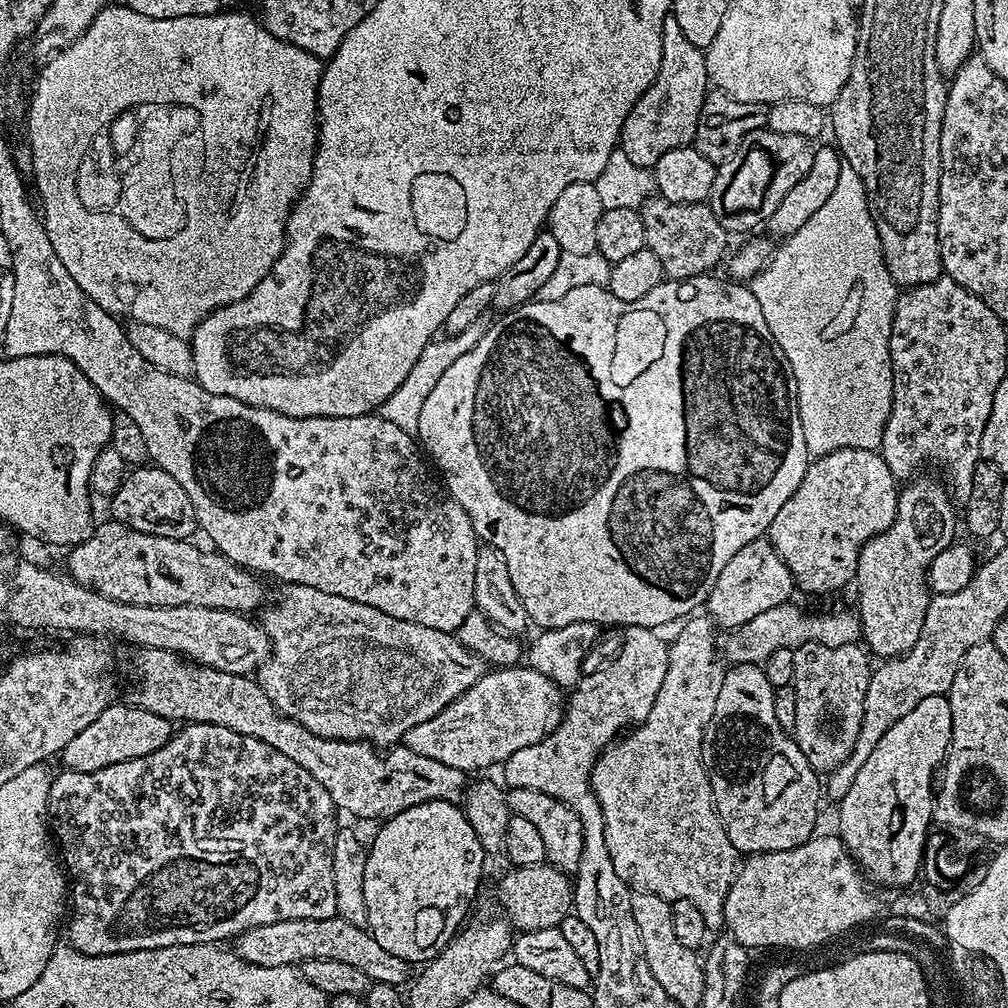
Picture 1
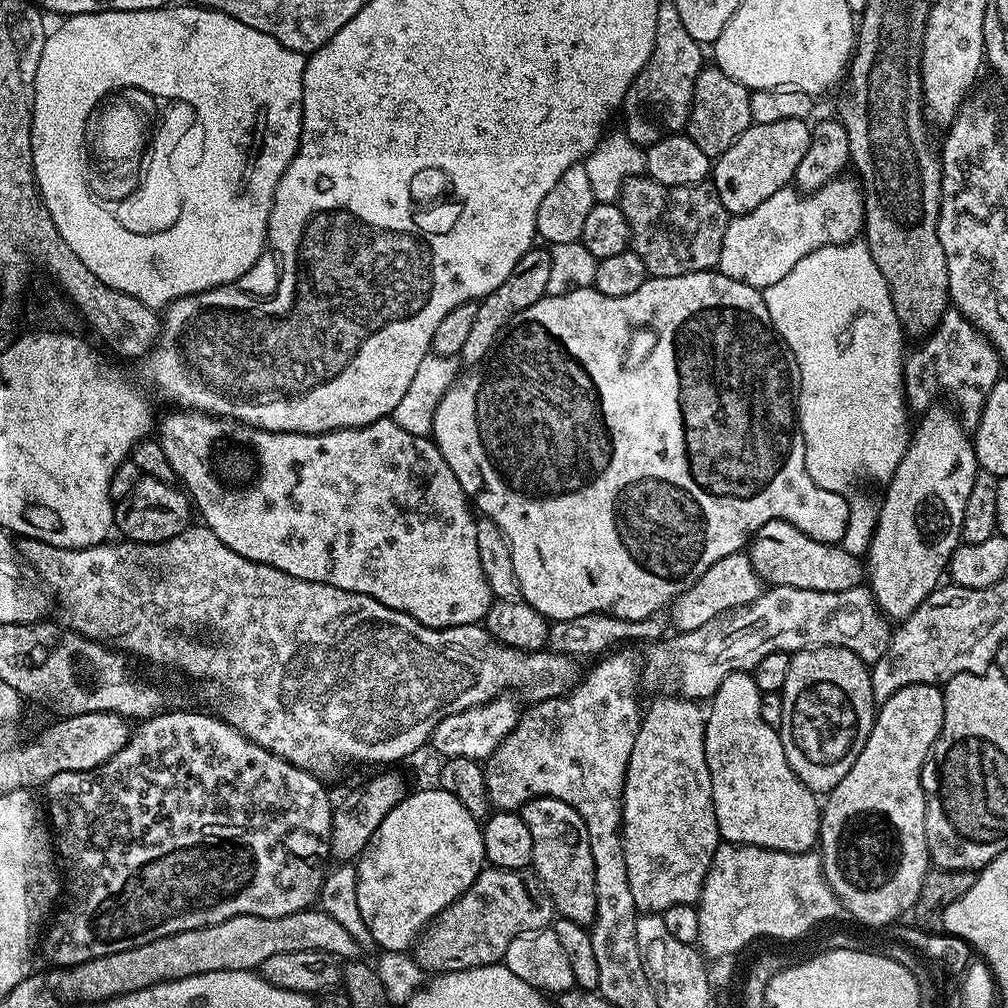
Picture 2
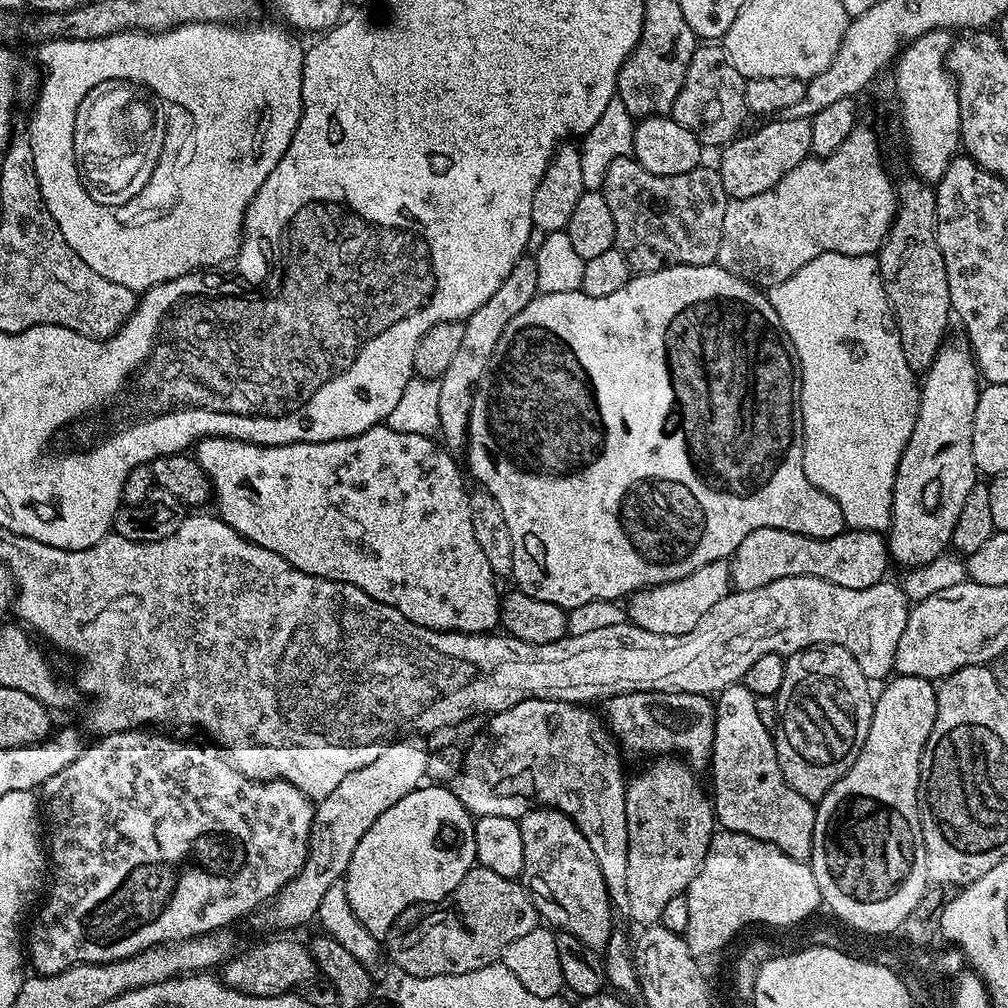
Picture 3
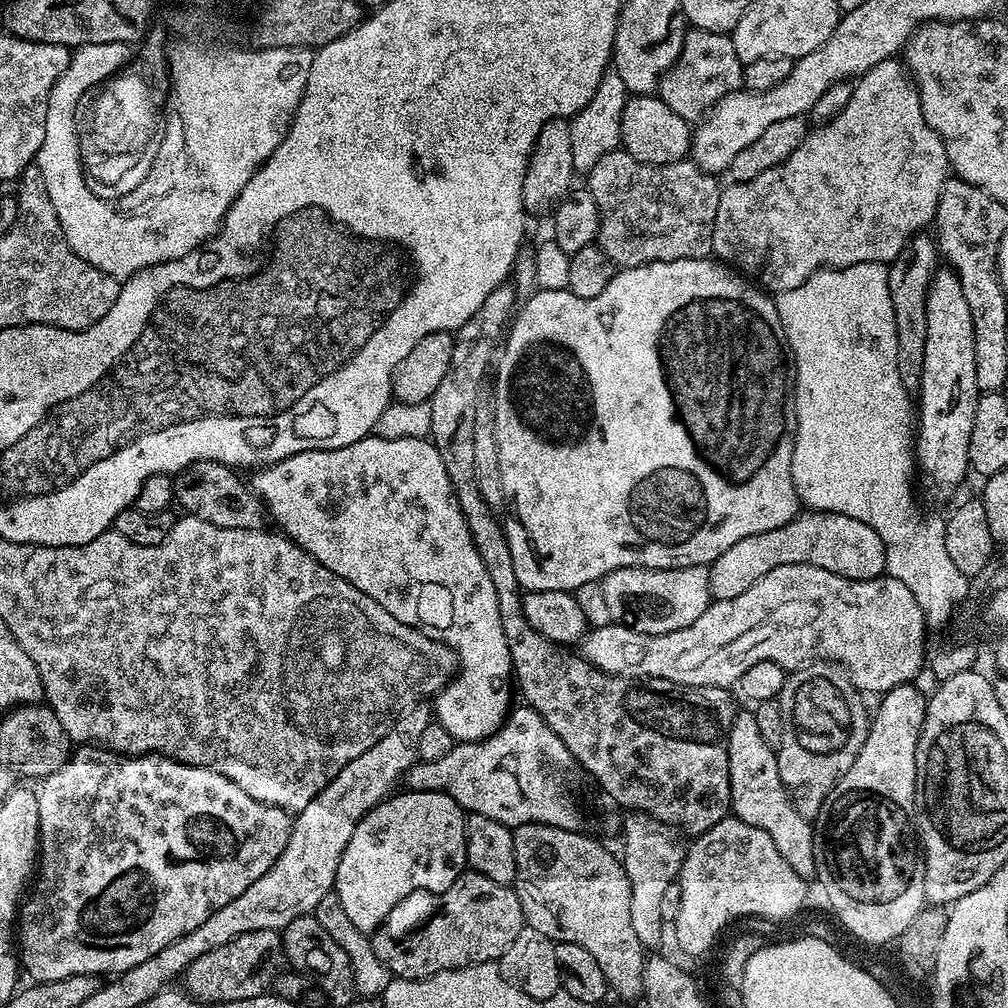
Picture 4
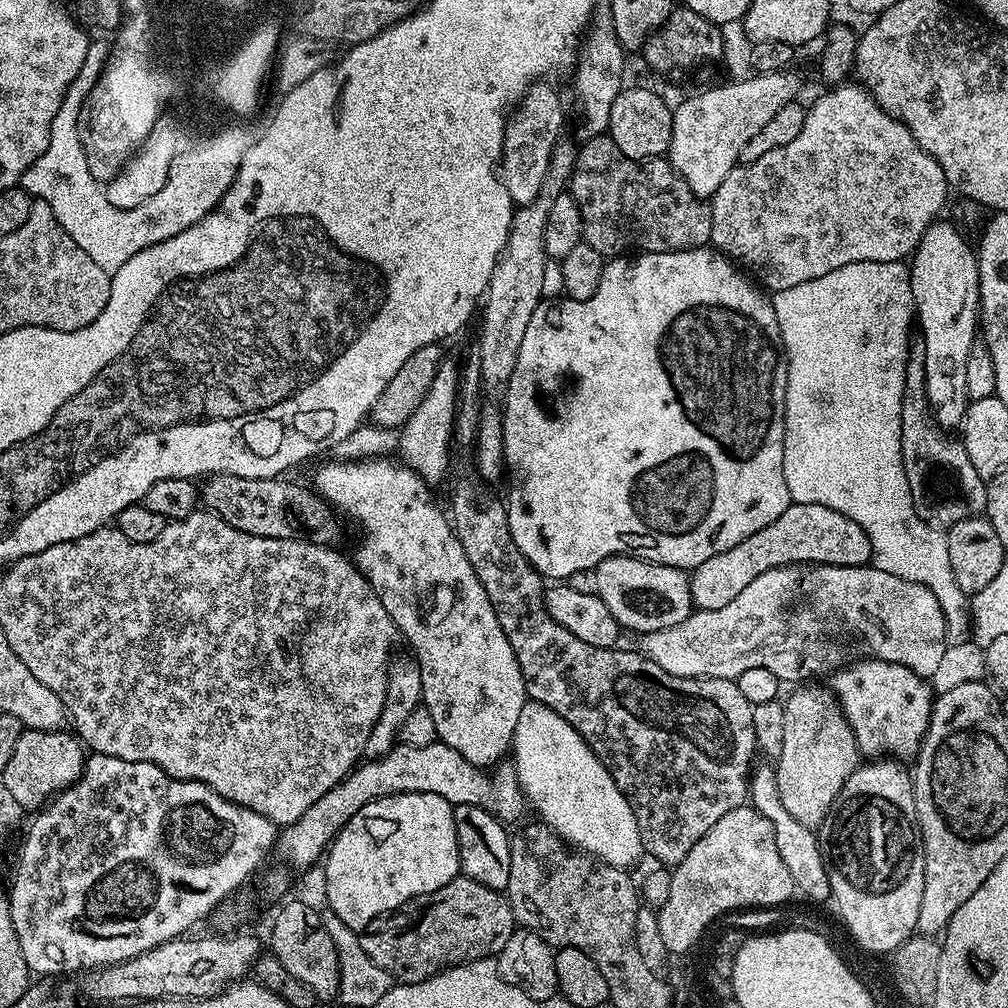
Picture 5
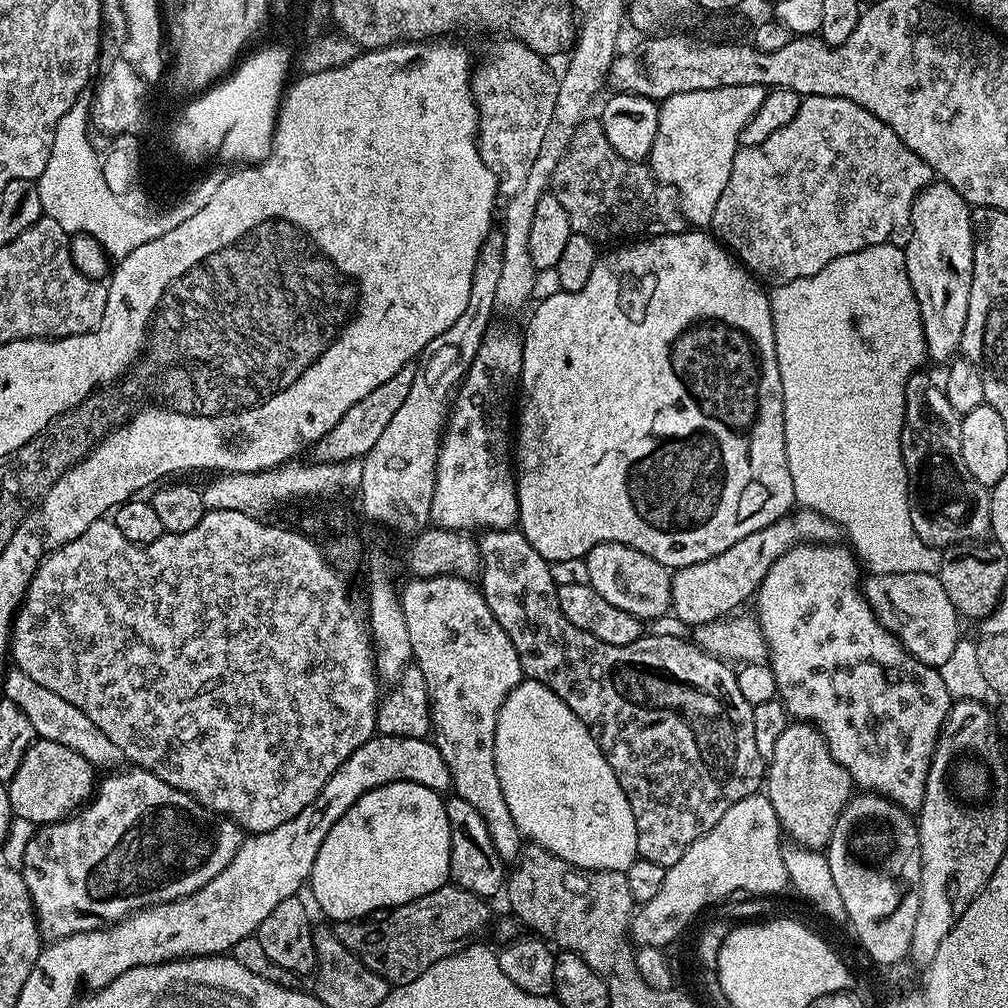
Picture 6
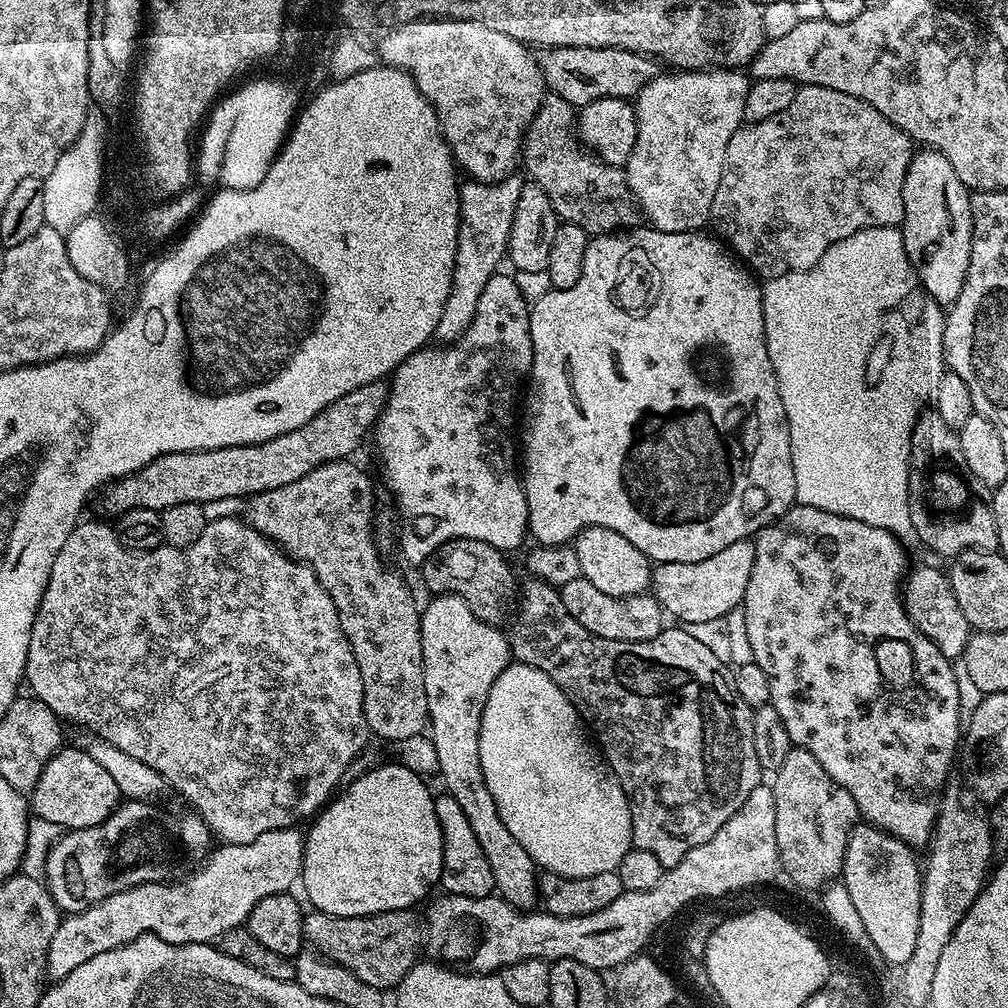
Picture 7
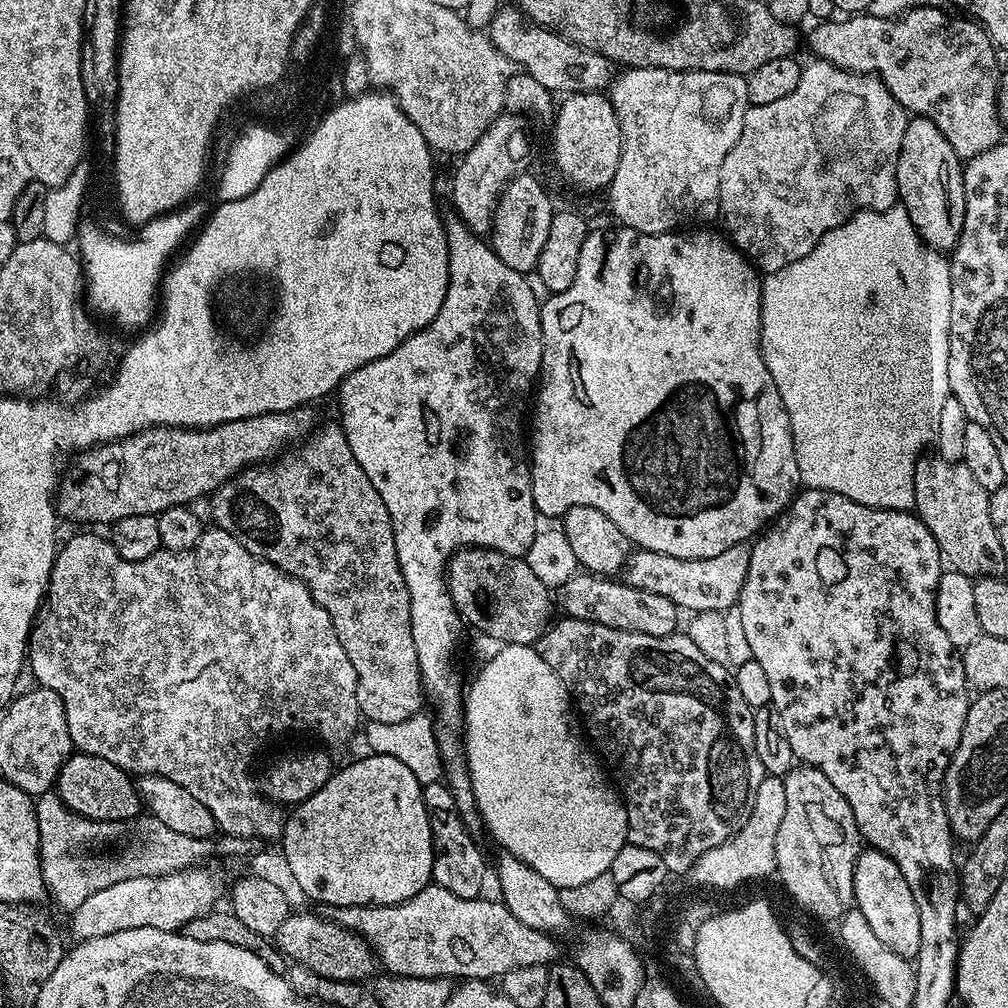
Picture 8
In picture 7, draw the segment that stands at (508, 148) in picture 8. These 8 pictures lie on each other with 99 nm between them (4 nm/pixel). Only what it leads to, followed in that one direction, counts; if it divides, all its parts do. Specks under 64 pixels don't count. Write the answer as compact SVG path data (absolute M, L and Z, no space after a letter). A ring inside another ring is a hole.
M519 175L507 176L496 184L481 182L466 182L460 184L460 225L458 226L458 242L456 243L456 257L454 258L454 274L452 275L452 289L450 298L442 310L442 318L436 327L435 339L441 345L455 344L461 334L470 326L474 314L478 310L478 298L482 298L482 290L486 290L486 282L497 275L500 263L505 263L508 254L508 239L510 226L514 222L514 210L518 206L520 191L524 189L525 181L519 180Z

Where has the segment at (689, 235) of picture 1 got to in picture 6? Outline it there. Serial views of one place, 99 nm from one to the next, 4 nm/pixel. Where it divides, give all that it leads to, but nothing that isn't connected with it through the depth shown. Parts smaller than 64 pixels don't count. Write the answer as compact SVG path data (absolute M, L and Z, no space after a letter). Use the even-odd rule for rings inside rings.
M585 118L574 130L566 154L562 154L552 175L550 192L558 198L558 202L562 202L562 210L566 210L570 218L573 233L590 238L600 246L604 246L607 240L632 242L637 238L669 236L675 232L685 231L686 228L676 190L668 184L661 184L653 176L652 169L647 163L622 158L618 150L610 146L610 138L606 138L604 128L596 118Z

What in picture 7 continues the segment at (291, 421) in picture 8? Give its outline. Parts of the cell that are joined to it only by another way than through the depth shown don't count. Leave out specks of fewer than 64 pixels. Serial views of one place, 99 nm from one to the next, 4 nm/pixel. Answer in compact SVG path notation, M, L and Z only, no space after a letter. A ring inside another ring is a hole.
M375 380L358 390L350 390L350 394L342 394L326 410L322 410L306 426L298 430L290 430L290 434L282 434L273 440L267 440L261 444L250 446L230 446L218 450L198 450L197 452L175 452L154 458L140 472L133 476L126 476L111 489L108 496L108 504L113 508L113 513L129 512L135 508L145 508L155 512L163 512L170 506L178 506L182 502L194 502L204 504L212 499L222 498L251 498L266 490L278 490L282 486L290 486L290 482L298 482L310 470L314 470L323 464L329 464L335 460L346 460L355 457L360 443L369 439L370 433L375 429L376 419L380 417L380 411L384 408L384 402L388 394L388 384L384 380Z

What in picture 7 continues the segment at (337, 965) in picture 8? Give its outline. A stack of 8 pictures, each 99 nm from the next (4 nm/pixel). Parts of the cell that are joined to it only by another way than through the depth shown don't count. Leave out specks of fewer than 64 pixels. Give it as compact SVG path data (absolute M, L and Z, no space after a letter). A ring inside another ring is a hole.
M403 908L380 912L376 916L338 918L314 911L303 917L303 939L321 956L350 970L355 977L362 978L366 986L381 990L395 989L418 963L419 956L416 955L422 952L422 920L416 914Z

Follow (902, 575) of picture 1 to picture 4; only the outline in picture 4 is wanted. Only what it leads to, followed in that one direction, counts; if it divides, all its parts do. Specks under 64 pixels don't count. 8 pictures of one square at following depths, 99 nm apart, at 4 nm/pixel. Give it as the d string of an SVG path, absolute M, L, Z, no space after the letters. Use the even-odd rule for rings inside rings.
M937 267L936 273L932 275L932 281L928 287L928 297L926 298L926 362L922 366L922 378L918 389L918 427L914 432L914 460L924 471L924 476L936 488L952 488L955 484L960 484L964 480L964 475L969 475L970 465L968 463L968 447L970 446L970 430L974 430L974 410L978 406L981 398L981 390L978 386L978 377L974 374L974 322L970 314L970 305L966 302L966 294L962 292L962 286L956 273L951 267Z

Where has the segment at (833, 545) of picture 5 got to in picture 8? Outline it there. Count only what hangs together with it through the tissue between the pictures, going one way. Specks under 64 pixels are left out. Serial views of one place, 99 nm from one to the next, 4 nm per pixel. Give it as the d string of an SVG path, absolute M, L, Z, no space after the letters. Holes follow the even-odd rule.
M742 543L730 546L730 550L722 550L722 554L714 554L714 558L687 560L670 558L670 554L658 554L641 548L629 555L622 569L622 580L638 590L650 590L654 594L662 594L662 598L670 598L670 602L674 602L677 609L684 611L685 608L688 614L724 613L740 599L751 553L751 547Z

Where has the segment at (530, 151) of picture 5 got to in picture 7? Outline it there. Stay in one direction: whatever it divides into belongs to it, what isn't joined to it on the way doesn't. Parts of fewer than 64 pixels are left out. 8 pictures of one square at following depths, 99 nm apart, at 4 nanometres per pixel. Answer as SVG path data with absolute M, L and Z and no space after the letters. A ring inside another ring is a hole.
M425 18L423 20L412 20L408 24L397 24L395 28L387 33L388 36L381 44L378 44L378 56L387 67L400 68L404 72L412 75L412 80L418 86L418 90L432 104L433 110L440 123L440 133L444 135L444 141L448 144L448 149L452 152L452 158L461 169L469 172L471 179L483 184L496 184L499 180L505 180L507 176L513 175L517 171L518 161L522 156L522 145L524 136L528 133L530 122L534 114L542 106L546 95L546 85L544 72L541 70L535 55L531 56L529 49L521 44L519 40L510 38L506 34L498 34L498 30L490 30L490 26L482 26L480 22L473 20L437 20L435 18Z

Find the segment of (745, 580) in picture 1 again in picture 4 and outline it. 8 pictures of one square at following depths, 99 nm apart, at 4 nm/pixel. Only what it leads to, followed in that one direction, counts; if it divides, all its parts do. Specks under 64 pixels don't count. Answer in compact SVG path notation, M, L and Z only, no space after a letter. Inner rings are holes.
M703 564L685 568L623 568L599 581L613 621L651 636L690 626L713 603L710 574Z

